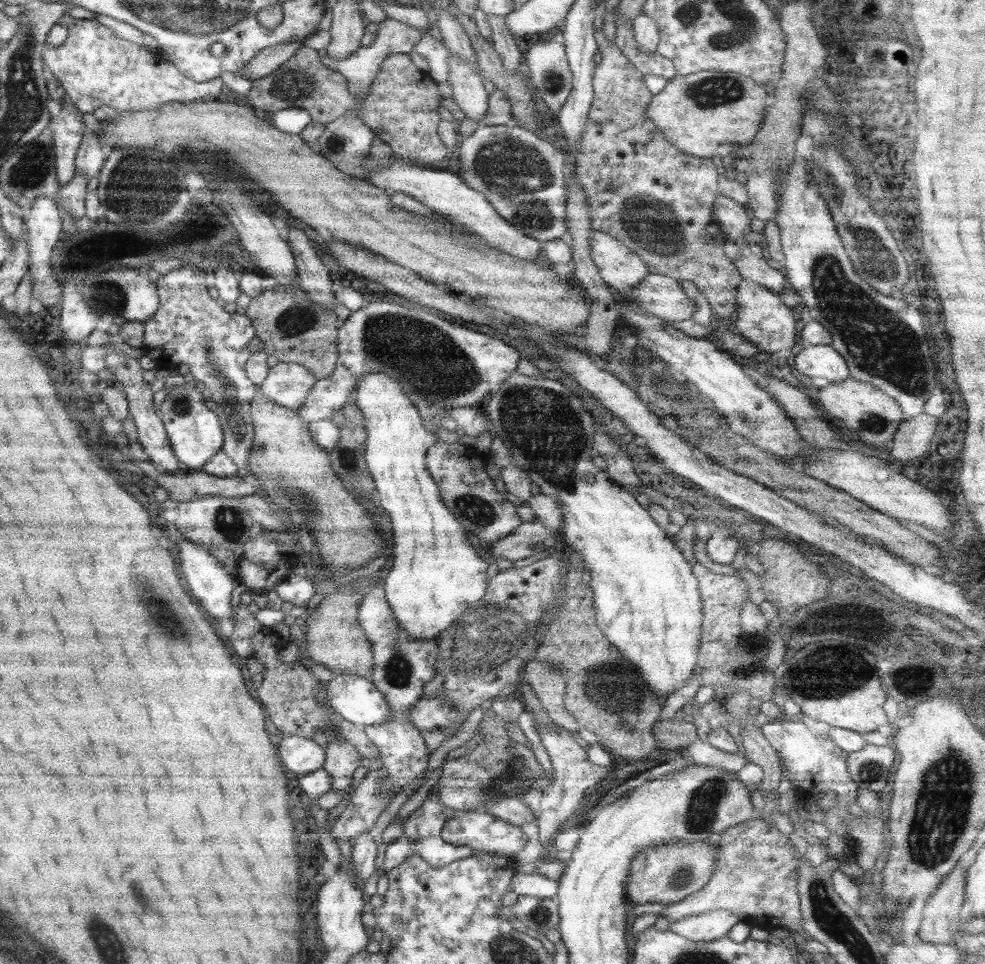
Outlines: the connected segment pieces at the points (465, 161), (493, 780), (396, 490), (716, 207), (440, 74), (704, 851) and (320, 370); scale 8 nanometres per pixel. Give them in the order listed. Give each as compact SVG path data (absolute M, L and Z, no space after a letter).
M479 122L469 136L461 139L452 154L459 170L460 180L471 190L483 194L497 215L519 230L519 233L539 244L566 237L565 182L563 182L565 160L561 151L555 149L551 142L539 139L535 132L523 127L507 127L507 124L487 126Z
M483 716L478 724L477 732L481 735L478 745L472 751L442 762L441 772L435 786L430 790L435 797L439 797L441 805L453 811L470 811L483 807L487 800L497 796L519 795L523 790L529 790L532 777L526 779L521 776L515 762L521 761L521 756L511 755L505 748L508 746L505 725L498 717Z
M364 372L355 385L353 403L361 411L363 417L362 426L366 434L363 458L366 469L373 481L373 499L378 501L380 508L383 508L387 512L393 532L393 558L391 558L391 567L380 578L385 600L399 628L402 628L411 638L415 640L435 639L440 632L443 632L465 610L468 604L480 600L481 596L483 596L487 584L487 579L485 578L485 570L488 566L487 559L484 556L483 549L469 537L466 530L454 519L454 516L451 516L451 513L443 506L441 498L438 497L438 490L435 486L436 482L429 476L424 465L425 452L433 442L437 441L437 438L421 425L421 418L417 409L405 396L399 383L396 383L390 376L382 372Z
M717 194L712 205L712 217L724 235L725 240L738 242L743 236L751 232L749 220L751 218L745 206L737 205L725 196Z
M425 32L411 49L427 61L427 77L436 84L448 80L448 50L441 40Z
M673 839L665 844L644 848L628 862L624 894L629 905L679 902L697 892L710 879L716 863L716 849L702 840Z
M297 284L261 291L249 301L244 316L253 327L254 336L263 342L262 351L266 355L275 356L278 362L302 365L315 381L333 372L336 362L321 362L319 352L323 352L323 358L336 360L336 332L341 322L333 312L313 304Z

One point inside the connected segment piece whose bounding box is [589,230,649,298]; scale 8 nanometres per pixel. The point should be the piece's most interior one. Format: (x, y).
(619, 268)

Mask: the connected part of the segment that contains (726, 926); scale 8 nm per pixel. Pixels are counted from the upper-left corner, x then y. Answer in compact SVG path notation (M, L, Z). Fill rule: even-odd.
M712 910L711 912L704 912L697 916L686 916L673 924L668 926L668 930L674 932L675 935L683 937L693 942L711 942L726 936L727 931L738 921L734 914L728 910Z

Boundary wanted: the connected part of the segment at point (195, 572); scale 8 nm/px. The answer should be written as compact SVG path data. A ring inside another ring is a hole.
M182 536L178 538L179 550L177 566L181 576L181 582L188 594L198 603L204 614L211 621L230 620L234 622L234 609L230 605L232 591L232 578L223 569L221 562L207 553L207 548L187 542Z

